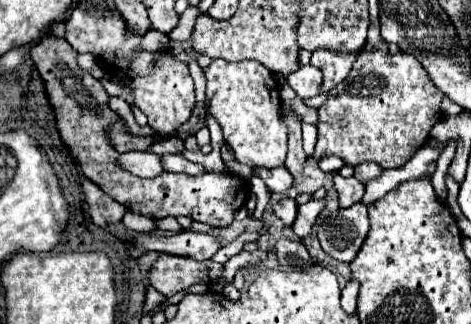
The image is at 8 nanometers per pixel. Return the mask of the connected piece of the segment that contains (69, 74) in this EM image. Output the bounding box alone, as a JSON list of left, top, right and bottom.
[31,36,249,226]

